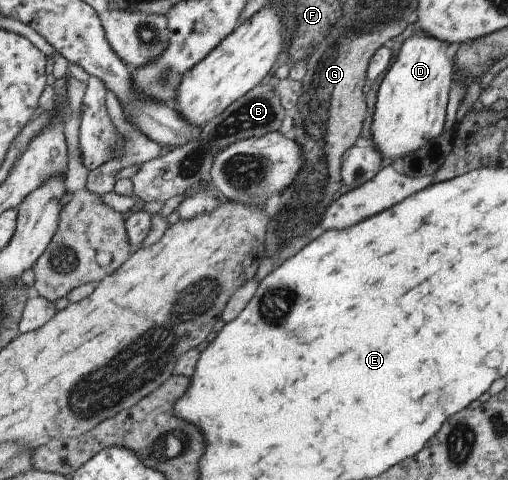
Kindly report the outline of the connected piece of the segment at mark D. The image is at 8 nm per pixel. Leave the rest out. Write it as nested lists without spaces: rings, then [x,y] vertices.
[[[415,29],[411,37],[402,43],[395,61],[385,71],[385,75],[377,89],[373,113],[371,114],[370,140],[374,150],[381,157],[381,165],[389,164],[389,160],[402,158],[408,153],[423,147],[439,136],[445,121],[445,105],[452,86],[454,67],[452,57],[454,46],[441,40],[421,34]]]

